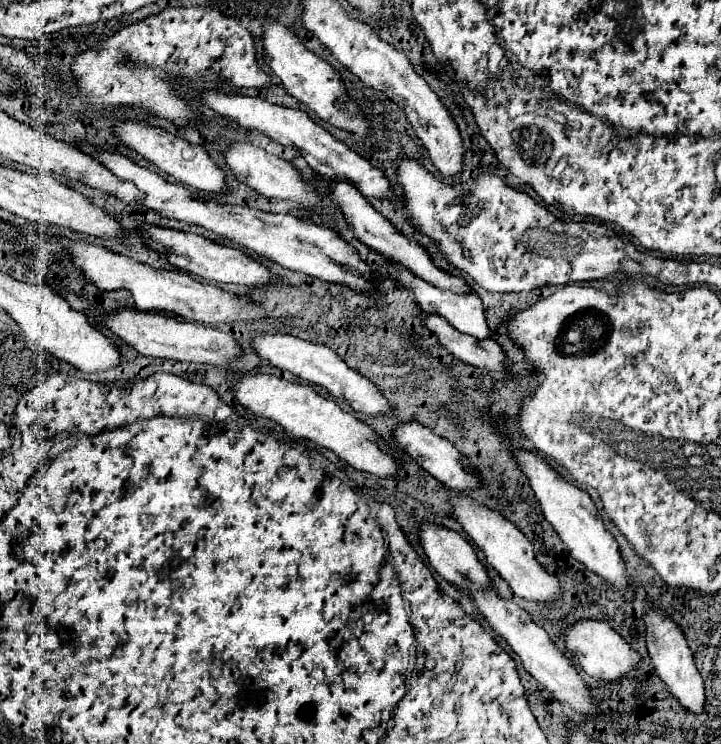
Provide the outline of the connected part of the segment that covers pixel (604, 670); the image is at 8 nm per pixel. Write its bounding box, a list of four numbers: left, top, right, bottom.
[565,620,641,682]

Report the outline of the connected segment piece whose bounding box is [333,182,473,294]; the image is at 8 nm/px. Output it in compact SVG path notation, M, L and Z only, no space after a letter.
M335 182L335 186L333 186L333 200L341 206L341 210L343 210L345 218L347 218L347 222L351 224L355 236L357 236L363 244L367 244L369 248L381 252L381 254L387 256L389 260L395 260L397 264L401 264L401 266L405 266L409 272L413 272L417 278L421 278L421 280L425 280L425 282L429 282L429 284L433 284L433 286L437 286L437 288L441 288L441 290L451 290L451 292L457 292L457 294L471 294L471 292L473 292L473 288L471 288L463 278L453 276L453 274L447 274L447 272L443 272L441 268L437 268L435 262L431 260L429 252L427 252L421 244L409 240L407 236L403 236L385 216L381 216L381 214L375 210L375 208L359 194L359 190L355 190L351 184Z

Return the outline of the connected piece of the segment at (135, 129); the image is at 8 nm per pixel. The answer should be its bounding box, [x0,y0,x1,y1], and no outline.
[115,120,227,194]

